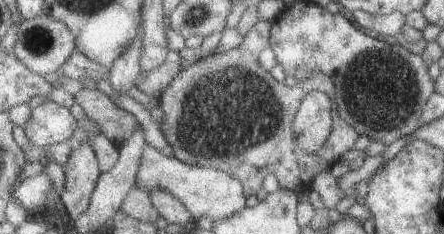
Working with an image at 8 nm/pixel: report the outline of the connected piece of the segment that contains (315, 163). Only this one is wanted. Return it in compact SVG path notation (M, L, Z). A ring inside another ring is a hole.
M258 19L239 47L197 60L188 69L183 69L158 98L165 111L160 130L172 146L173 158L234 176L244 186L247 198L259 193L270 174L278 178L282 188L309 192L315 177L342 161L347 151L354 150L360 136L355 127L340 117L335 83L329 75L317 71L289 87L263 69L259 59L263 49L270 45L271 29L271 22ZM313 91L329 95L333 105L333 129L321 151L308 156L305 149L295 143L293 123L301 103Z

